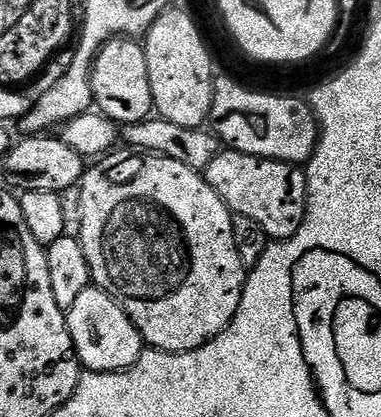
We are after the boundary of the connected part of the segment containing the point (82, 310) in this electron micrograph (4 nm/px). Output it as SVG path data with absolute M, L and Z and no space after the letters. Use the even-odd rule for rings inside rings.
M98 287L86 289L77 298L77 303L73 303L73 307L66 310L66 314L67 326L75 344L75 354L78 355L80 366L84 370L93 373L119 373L122 369L133 367L133 363L137 363L137 359L142 355L145 348L143 337L129 319L127 312L104 289Z

